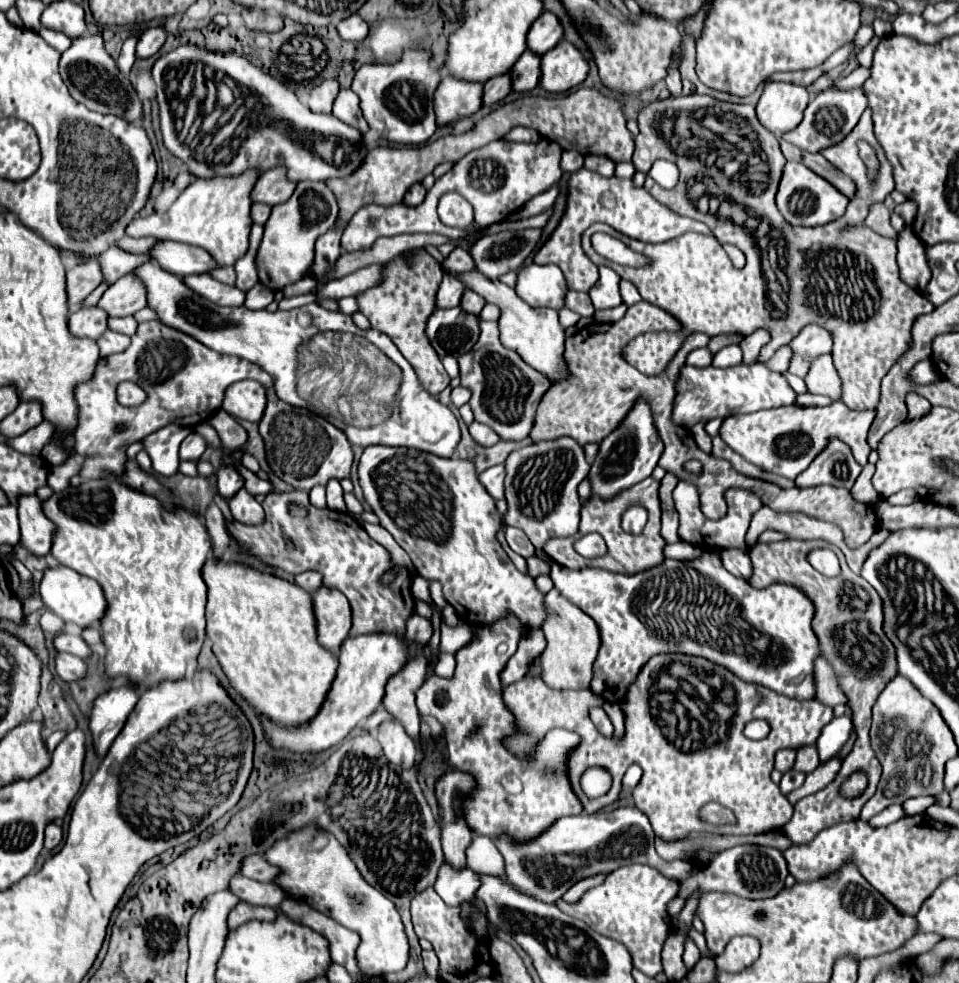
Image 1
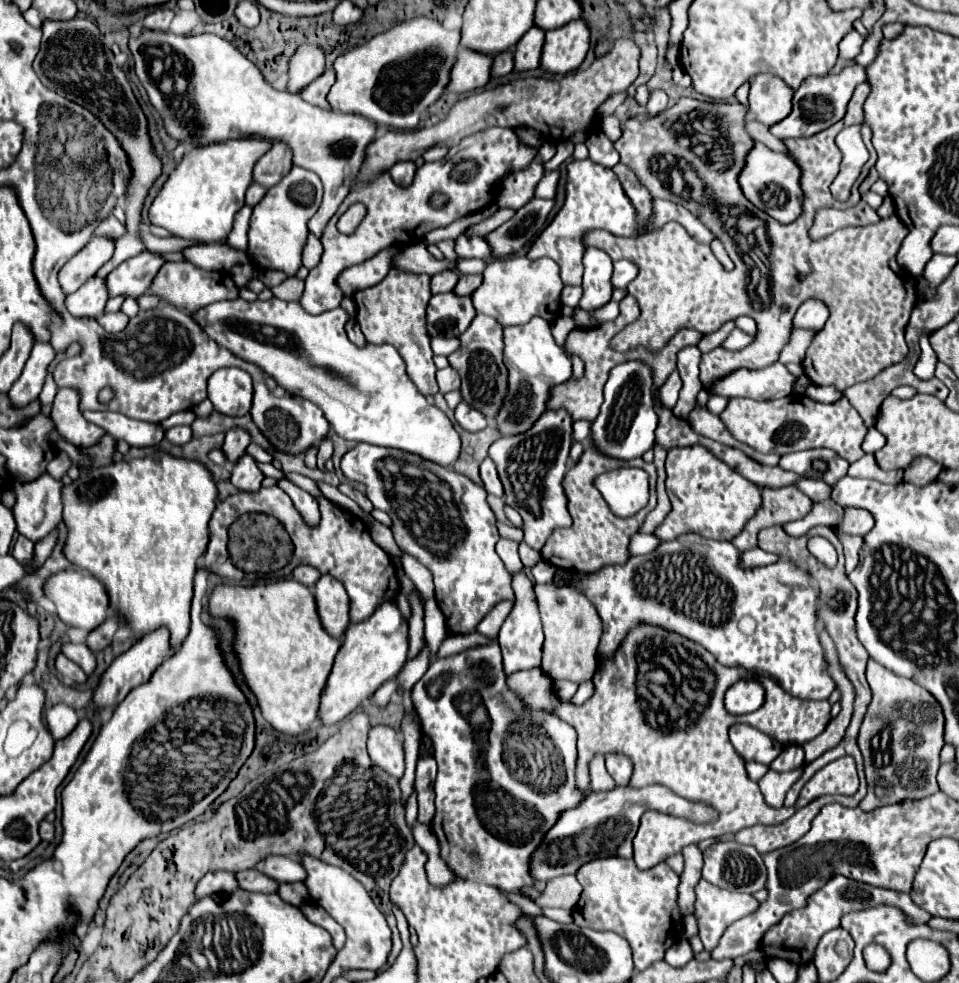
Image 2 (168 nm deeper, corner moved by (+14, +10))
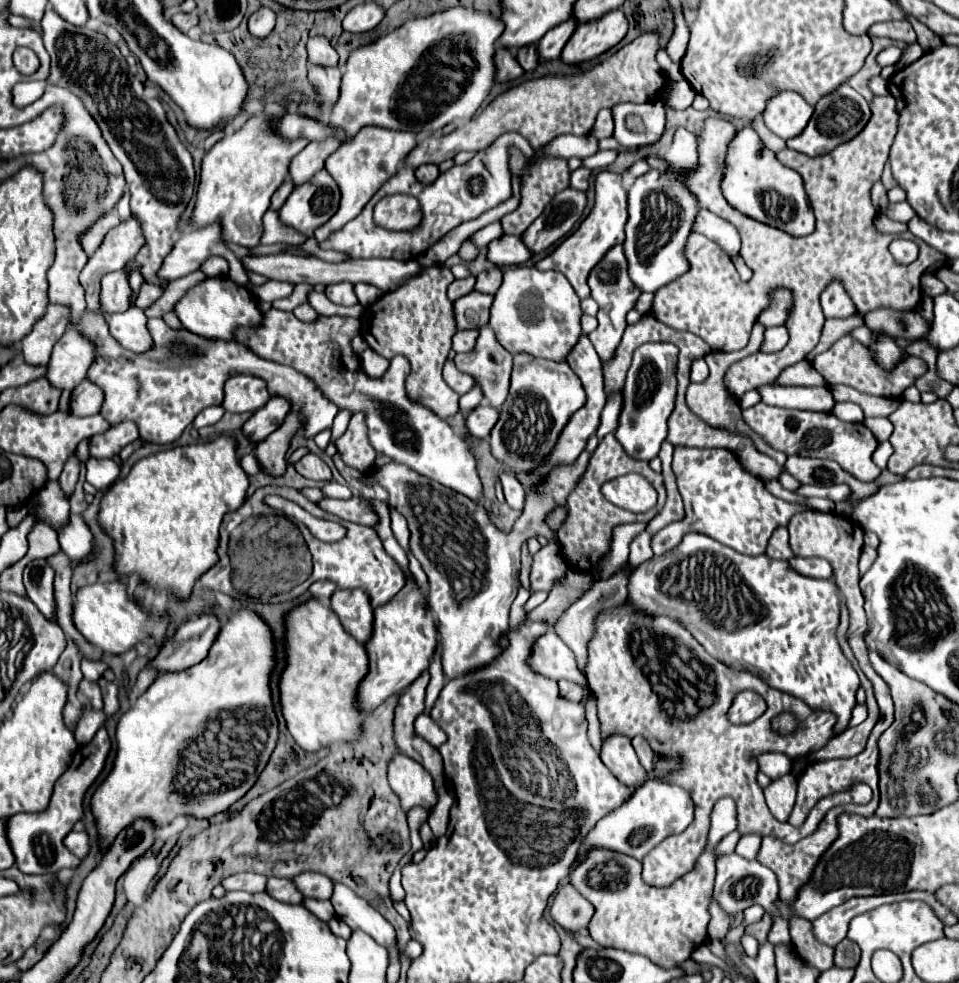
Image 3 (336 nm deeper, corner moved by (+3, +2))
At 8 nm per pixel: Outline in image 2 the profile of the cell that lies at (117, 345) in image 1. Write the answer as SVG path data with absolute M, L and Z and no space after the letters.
M106 312L106 314L102 314L102 316L98 318L98 322L102 324L102 328L104 328L106 332L116 334L116 332L122 332L122 330L126 328L128 318L126 318L122 312Z

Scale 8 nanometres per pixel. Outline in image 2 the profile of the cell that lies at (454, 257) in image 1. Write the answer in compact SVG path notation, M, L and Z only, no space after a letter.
M460 236L456 240L456 252L460 258L490 258L492 248L484 236Z

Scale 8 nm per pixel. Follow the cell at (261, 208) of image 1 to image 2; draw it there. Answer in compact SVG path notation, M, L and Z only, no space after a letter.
M254 182L254 184L248 188L248 192L246 192L246 204L256 206L256 204L264 198L264 194L266 194L266 188L264 188L262 184Z

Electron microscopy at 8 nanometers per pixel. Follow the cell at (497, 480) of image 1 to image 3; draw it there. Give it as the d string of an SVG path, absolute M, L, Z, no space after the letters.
M501 470L501 474L499 474L499 482L501 482L501 486L503 486L507 504L509 504L511 508L515 508L515 510L521 510L523 504L525 504L525 490L523 490L523 486L515 480L513 474L509 474L509 472L505 472L505 470Z

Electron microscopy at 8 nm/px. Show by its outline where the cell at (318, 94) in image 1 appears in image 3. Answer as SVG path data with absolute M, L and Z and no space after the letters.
M315 36L307 42L307 64L317 64L317 66L335 66L339 62L339 56L337 52L331 48L329 40L327 38L321 38L321 36Z

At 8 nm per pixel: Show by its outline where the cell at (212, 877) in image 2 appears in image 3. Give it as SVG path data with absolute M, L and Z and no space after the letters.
M243 872L243 874L235 874L229 876L221 882L221 886L231 892L231 890L245 890L245 892L263 892L265 890L265 876L259 874L251 874L251 872Z

